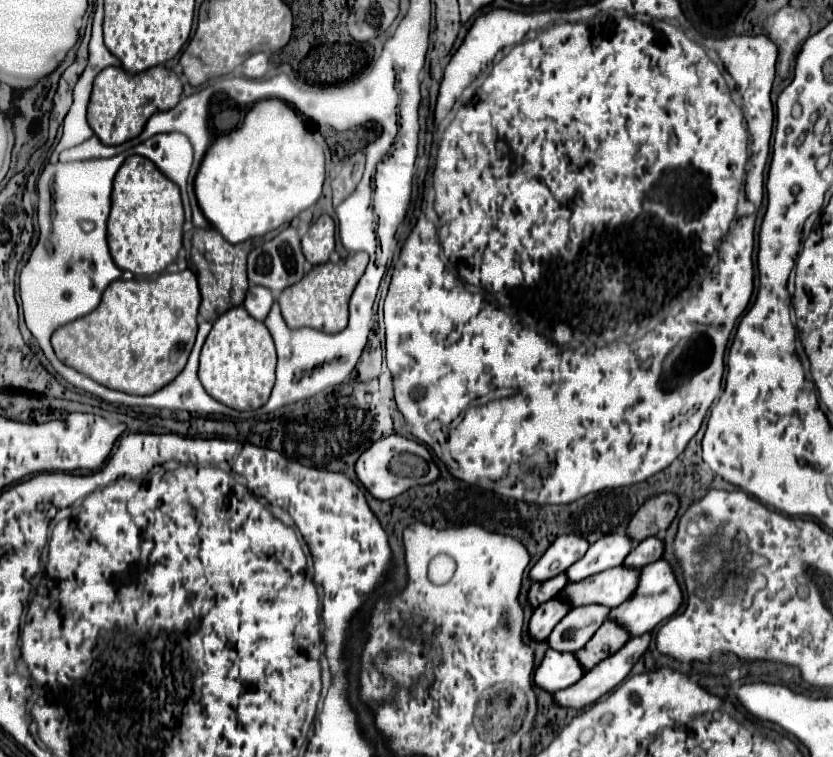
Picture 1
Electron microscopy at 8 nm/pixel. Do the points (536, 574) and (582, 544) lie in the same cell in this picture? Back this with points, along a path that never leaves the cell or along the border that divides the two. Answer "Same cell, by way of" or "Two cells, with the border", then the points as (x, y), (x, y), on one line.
Same cell, by way of (560, 545)

